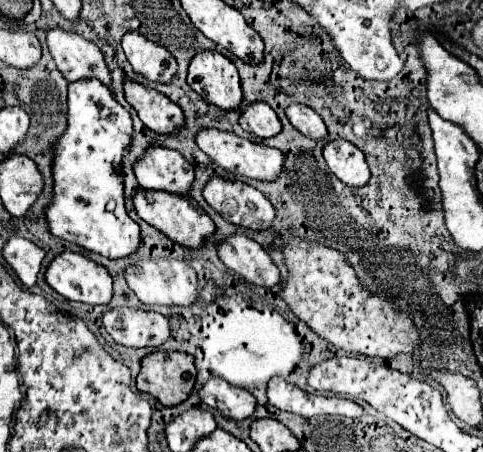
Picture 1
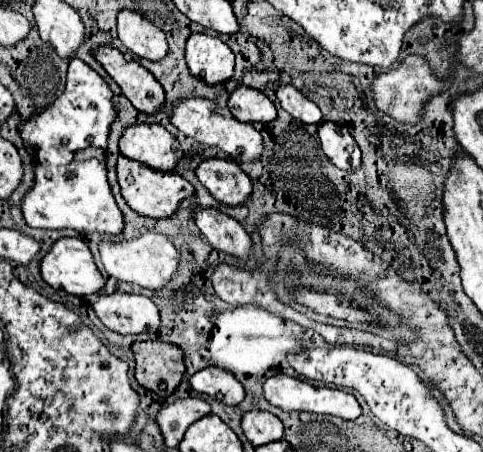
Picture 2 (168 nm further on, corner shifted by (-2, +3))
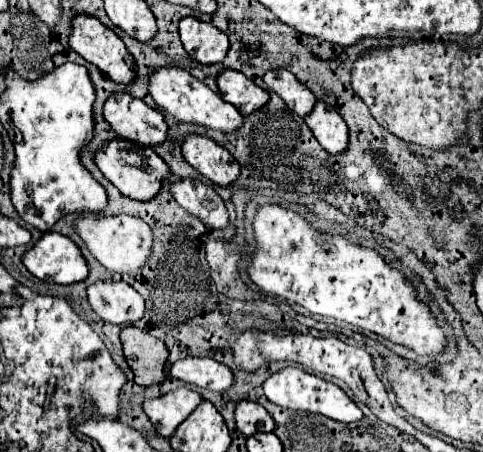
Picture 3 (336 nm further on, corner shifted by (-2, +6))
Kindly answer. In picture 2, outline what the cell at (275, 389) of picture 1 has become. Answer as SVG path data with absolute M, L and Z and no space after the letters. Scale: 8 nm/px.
M277 373L273 377L269 377L263 385L265 389L265 399L285 411L311 411L311 413L327 413L327 415L335 415L341 419L357 419L361 415L361 407L357 403L357 399L341 389L329 389L329 387L313 387L305 381L299 381L295 377L289 377L285 373Z

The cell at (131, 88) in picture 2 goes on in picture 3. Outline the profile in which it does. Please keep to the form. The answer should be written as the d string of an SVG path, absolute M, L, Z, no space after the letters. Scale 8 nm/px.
M77 16L73 20L73 32L69 38L69 46L83 56L87 62L95 64L105 76L109 76L113 82L119 84L133 84L135 82L135 70L137 70L137 62L135 58L127 52L123 40L109 28L105 28L97 18L89 18L89 16Z

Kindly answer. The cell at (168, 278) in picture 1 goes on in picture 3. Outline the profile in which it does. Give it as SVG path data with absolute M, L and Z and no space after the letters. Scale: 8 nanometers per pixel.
M99 216L99 218L81 218L75 224L77 234L87 244L89 252L111 272L117 274L133 274L141 270L153 250L153 232L147 222L135 216Z

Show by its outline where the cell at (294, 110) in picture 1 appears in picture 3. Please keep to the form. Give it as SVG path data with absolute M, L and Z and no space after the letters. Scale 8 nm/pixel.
M273 70L265 74L265 84L283 98L283 102L297 112L301 118L305 118L307 114L311 114L313 106L315 106L315 96L289 72L289 70Z

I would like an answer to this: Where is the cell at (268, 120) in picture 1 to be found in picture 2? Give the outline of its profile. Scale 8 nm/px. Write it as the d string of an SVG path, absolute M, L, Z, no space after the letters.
M239 85L229 93L229 111L245 123L269 123L277 117L273 101L257 89Z

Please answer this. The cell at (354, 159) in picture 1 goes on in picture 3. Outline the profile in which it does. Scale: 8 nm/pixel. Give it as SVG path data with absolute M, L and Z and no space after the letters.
M317 102L305 122L327 154L343 154L347 150L349 130L335 108L325 102Z

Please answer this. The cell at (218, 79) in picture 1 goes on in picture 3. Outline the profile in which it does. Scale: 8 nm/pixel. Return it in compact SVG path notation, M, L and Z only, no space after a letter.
M183 18L179 22L179 34L187 54L201 64L219 64L229 52L229 40L225 34L197 18Z

